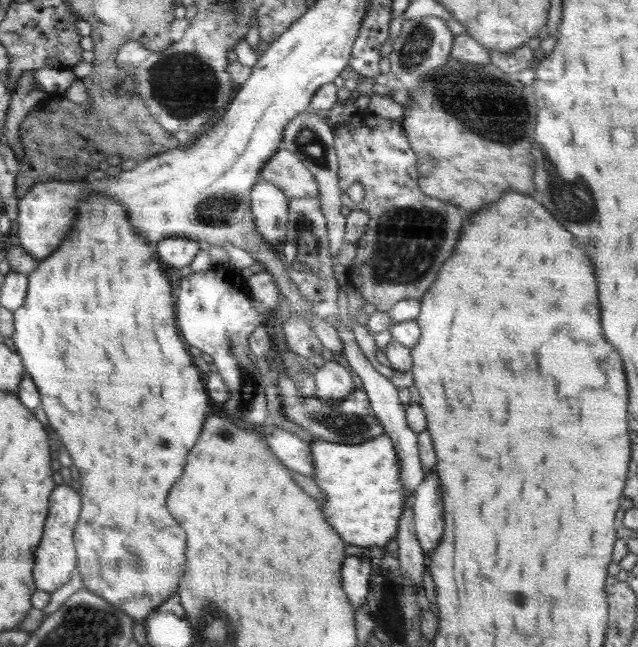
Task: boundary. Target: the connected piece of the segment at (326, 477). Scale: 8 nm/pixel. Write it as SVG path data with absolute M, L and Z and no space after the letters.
M384 434L362 444L338 444L324 440L311 444L314 472L311 476L316 486L326 495L321 503L324 518L346 543L354 546L385 548L392 538L396 538L399 518L405 505L405 492L399 479L399 463L391 438Z

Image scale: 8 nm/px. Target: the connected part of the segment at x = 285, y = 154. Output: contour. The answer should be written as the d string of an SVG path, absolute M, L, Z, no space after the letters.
M278 149L260 169L260 177L280 188L288 199L320 198L318 182L288 149Z

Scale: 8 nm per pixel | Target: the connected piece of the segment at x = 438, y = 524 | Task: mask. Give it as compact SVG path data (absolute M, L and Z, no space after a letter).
M436 471L428 473L415 490L413 503L415 533L426 557L433 555L444 532L442 492Z

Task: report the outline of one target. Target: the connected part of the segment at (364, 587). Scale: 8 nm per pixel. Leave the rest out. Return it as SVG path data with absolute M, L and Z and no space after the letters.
M347 555L344 559L341 568L341 582L349 603L354 610L366 603L371 573L371 562L366 555Z

